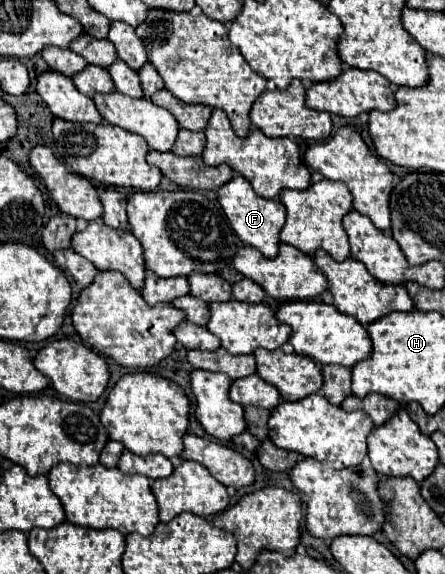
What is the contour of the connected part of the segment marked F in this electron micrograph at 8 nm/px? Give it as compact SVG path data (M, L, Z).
M234 176L230 182L226 182L226 186L222 186L218 190L218 202L226 214L226 218L230 220L230 226L234 228L234 232L238 234L238 238L248 244L254 246L256 250L260 250L266 258L274 258L278 252L278 234L280 228L284 226L284 218L286 218L286 208L278 198L266 200L258 194L254 194L250 182L246 182L246 178L242 176Z

